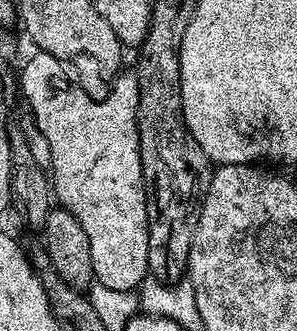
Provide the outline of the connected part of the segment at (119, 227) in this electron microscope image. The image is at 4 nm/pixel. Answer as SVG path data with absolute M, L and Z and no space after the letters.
M33 52L33 55L25 62L25 67L21 70L21 94L25 97L25 106L27 110L34 114L35 123L39 129L47 136L47 144L51 146L51 190L59 201L60 209L71 212L75 220L87 232L87 244L91 248L91 264L93 265L93 277L96 285L115 288L116 290L136 291L141 283L145 281L149 274L149 261L147 260L147 200L145 199L145 181L143 180L143 168L141 167L141 153L139 152L139 132L137 131L137 109L139 108L139 80L136 73L129 72L118 73L113 80L113 89L103 100L98 100L86 94L80 86L71 81L66 67L55 60L55 56Z

